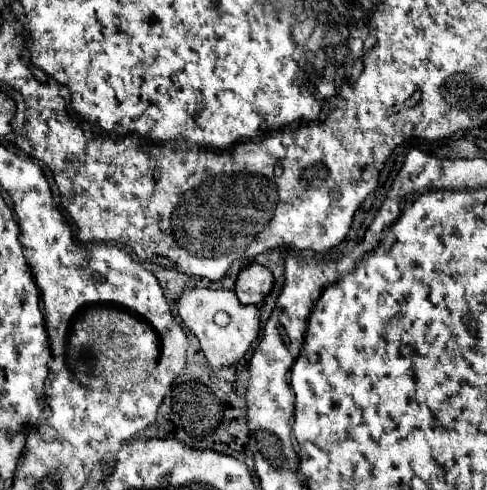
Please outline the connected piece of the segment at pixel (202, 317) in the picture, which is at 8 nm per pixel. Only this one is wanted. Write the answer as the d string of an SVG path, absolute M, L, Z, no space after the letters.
M193 288L187 290L179 302L177 312L181 322L199 338L201 350L211 366L231 366L237 364L249 346L257 340L261 328L261 312L257 306L245 306L237 300L231 290L209 290Z

